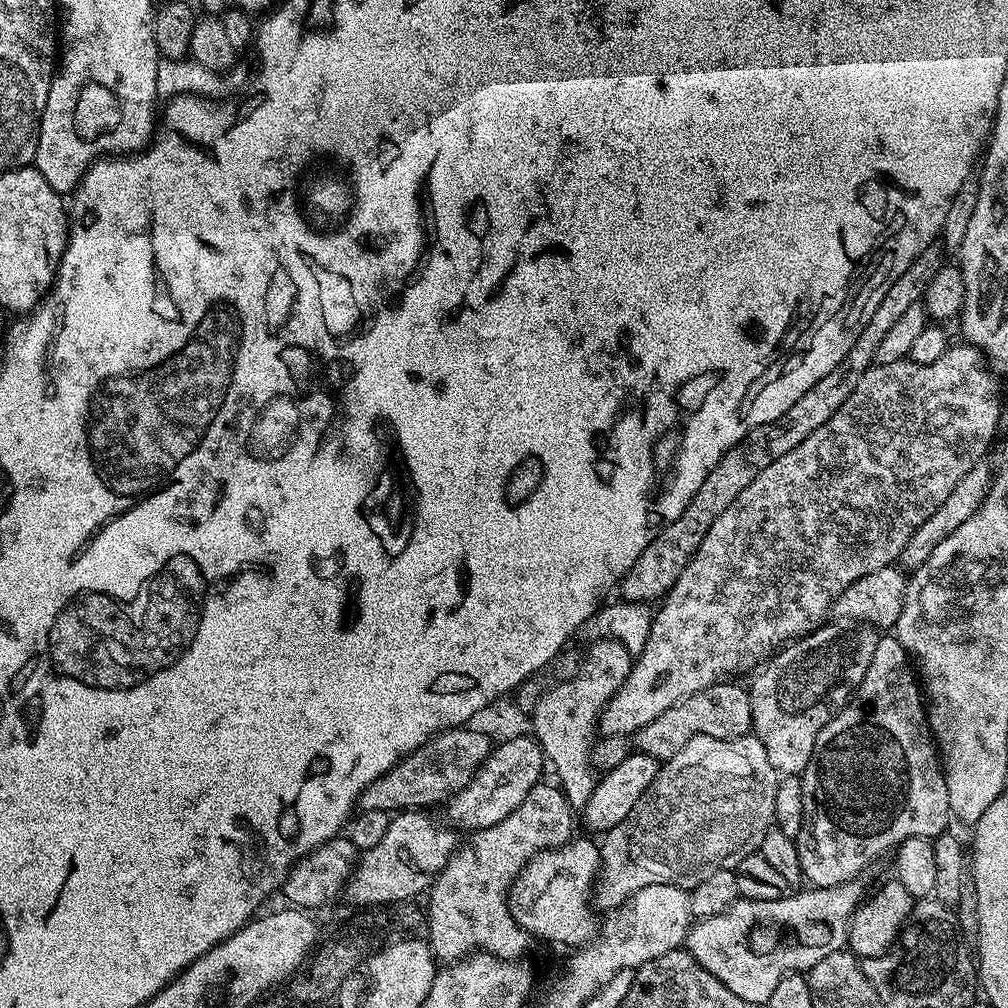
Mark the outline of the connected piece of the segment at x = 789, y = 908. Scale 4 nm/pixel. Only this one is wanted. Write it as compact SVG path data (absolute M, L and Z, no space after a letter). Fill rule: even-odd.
M855 879L829 888L808 886L805 892L793 891L776 900L738 898L726 910L697 919L688 930L686 950L703 968L710 970L710 974L714 974L714 978L718 978L726 990L738 994L738 998L746 998L746 1002L754 1002L757 1006L767 1005L770 994L774 994L774 986L778 986L782 977L807 973L808 969L822 962L826 954L834 954L847 945L848 924L866 896L860 883L859 879Z

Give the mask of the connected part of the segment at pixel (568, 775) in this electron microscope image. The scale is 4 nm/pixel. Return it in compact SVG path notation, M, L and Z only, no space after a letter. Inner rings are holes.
M611 638L603 639L589 646L588 657L581 664L579 661L574 674L556 682L560 684L549 692L548 689L541 691L540 699L530 709L531 735L540 743L551 771L552 768L556 771L560 791L576 810L583 809L598 779L592 767L592 745L598 732L600 711L608 705L622 682L626 682L634 663L626 646Z

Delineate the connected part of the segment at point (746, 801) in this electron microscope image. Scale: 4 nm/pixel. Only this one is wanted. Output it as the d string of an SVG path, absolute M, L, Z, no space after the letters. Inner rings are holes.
M755 734L735 736L732 740L690 738L674 758L659 765L654 782L634 802L634 810L618 826L603 833L598 844L602 867L594 885L595 907L611 910L642 890L642 886L669 884L691 890L706 882L710 874L718 874L718 870L735 870L742 858L761 851L767 832L776 824L774 798L780 781L774 766L770 766L770 758L766 758L766 746Z

